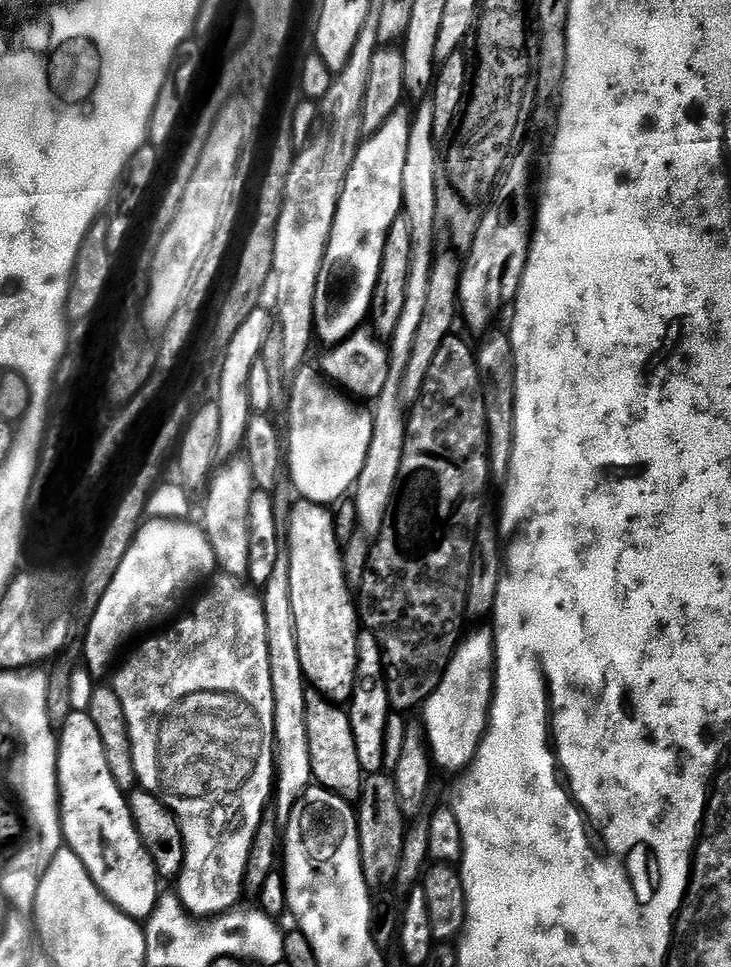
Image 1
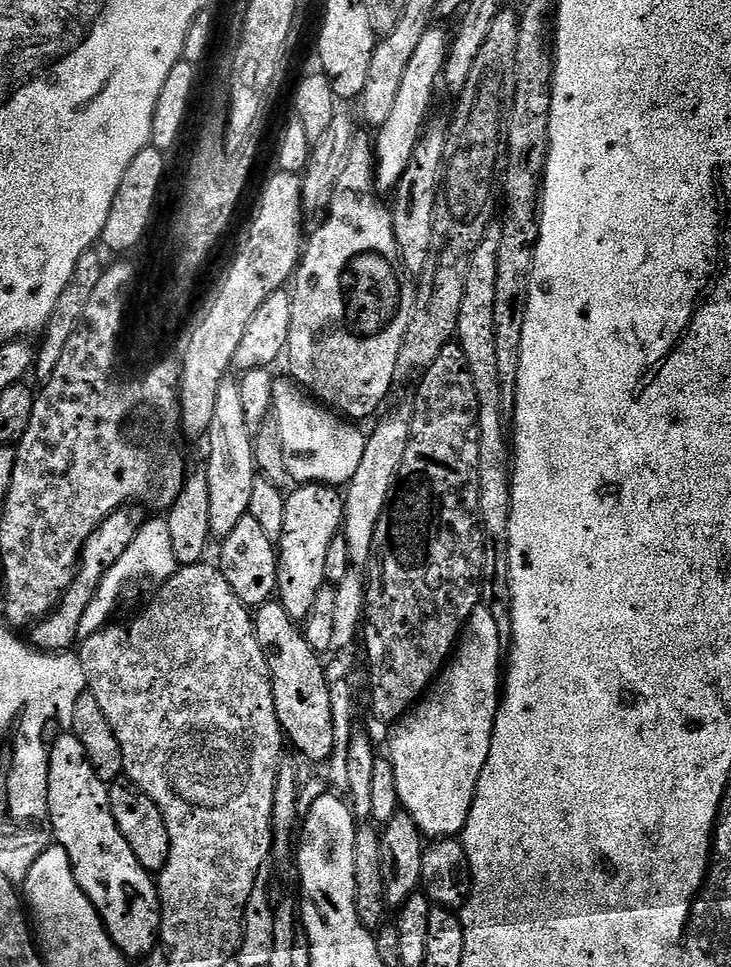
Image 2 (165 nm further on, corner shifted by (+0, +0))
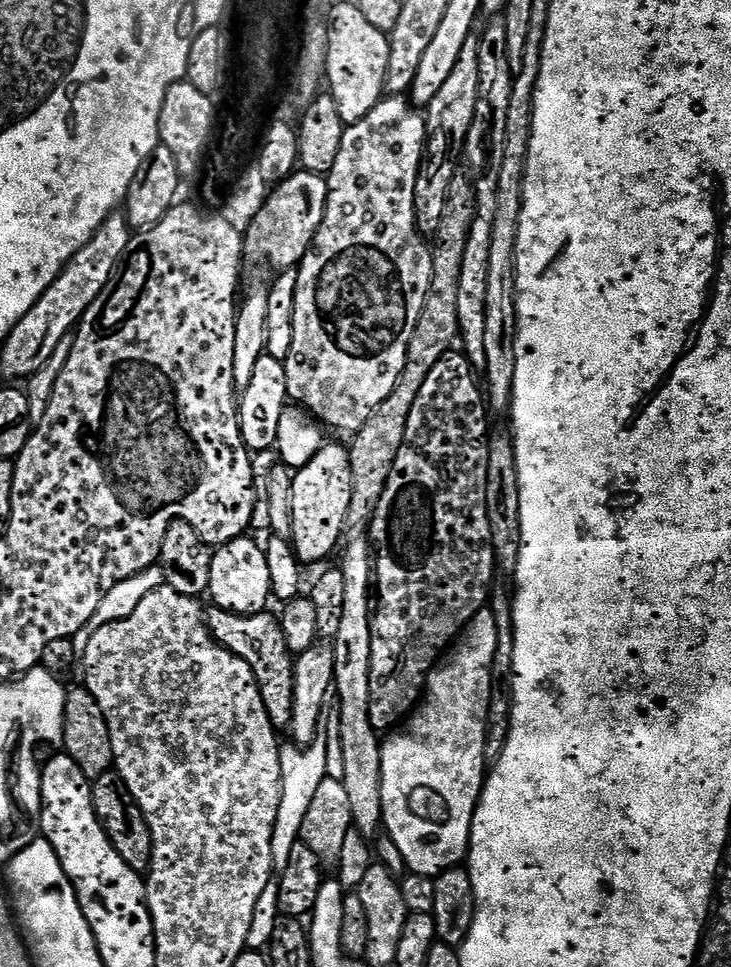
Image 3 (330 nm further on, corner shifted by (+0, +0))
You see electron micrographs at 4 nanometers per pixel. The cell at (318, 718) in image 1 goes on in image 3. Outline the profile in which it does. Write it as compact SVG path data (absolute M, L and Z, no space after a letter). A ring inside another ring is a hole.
M212 606L207 609L206 619L210 634L226 650L242 658L254 670L254 678L260 687L266 714L277 730L288 730L292 722L295 700L295 667L293 652L288 649L283 636L281 621L265 610L253 616L234 614L230 610Z

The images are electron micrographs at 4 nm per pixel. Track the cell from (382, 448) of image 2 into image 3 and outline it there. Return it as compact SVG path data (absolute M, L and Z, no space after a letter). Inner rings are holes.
M356 534L351 539L342 563L346 578L346 602L342 605L342 626L338 626L338 634L334 637L334 687L341 712L342 757L345 762L343 783L350 797L353 825L355 831L372 838L381 831L384 822L380 753L382 740L374 726L370 726L370 646L374 608L370 600L368 604L368 591L371 593L374 588L374 552L367 535Z

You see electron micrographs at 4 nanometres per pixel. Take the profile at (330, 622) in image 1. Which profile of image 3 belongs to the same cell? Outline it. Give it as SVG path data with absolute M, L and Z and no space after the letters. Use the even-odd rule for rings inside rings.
M325 443L323 448L306 462L292 478L292 539L290 541L301 565L316 564L324 560L336 548L340 535L345 535L352 493L352 471L348 448L345 445Z

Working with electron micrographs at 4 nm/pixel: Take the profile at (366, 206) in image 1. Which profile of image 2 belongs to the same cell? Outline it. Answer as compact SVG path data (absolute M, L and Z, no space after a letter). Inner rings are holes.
M439 26L430 27L426 30L426 34L422 34L422 39L418 41L418 46L410 58L410 63L406 65L402 83L398 89L398 98L390 113L390 118L386 118L386 122L374 136L375 185L381 193L391 193L402 178L402 174L406 174L406 166L410 166L414 146L420 141L420 135L433 115L431 114L432 99L436 96L436 84L438 88L444 75L444 63L448 60L449 47L450 32Z

